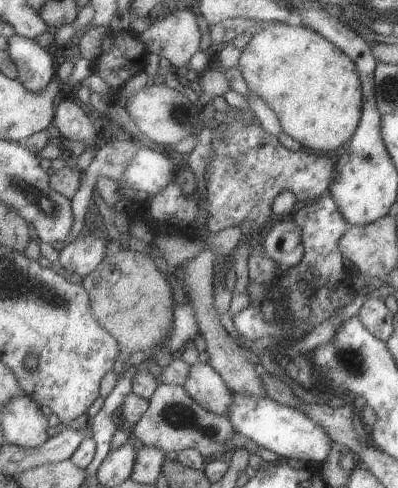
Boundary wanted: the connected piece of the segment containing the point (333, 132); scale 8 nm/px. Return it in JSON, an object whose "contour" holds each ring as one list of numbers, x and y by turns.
{"contour":[[282,22,265,23,264,27,259,32,252,34,250,41,248,41,246,47,240,52,236,67,240,70,240,73,246,82,248,91,256,94,264,103,266,103,266,105,276,114,281,131,296,140,302,148,312,149,312,151,318,151,322,154,325,151,326,153,330,153,330,151,338,149,340,145,346,143,346,141,350,139,350,136,354,133,354,130,360,121,362,94,356,66,345,53,342,53,335,45,326,41,318,32,315,32,306,26,289,26]]}

